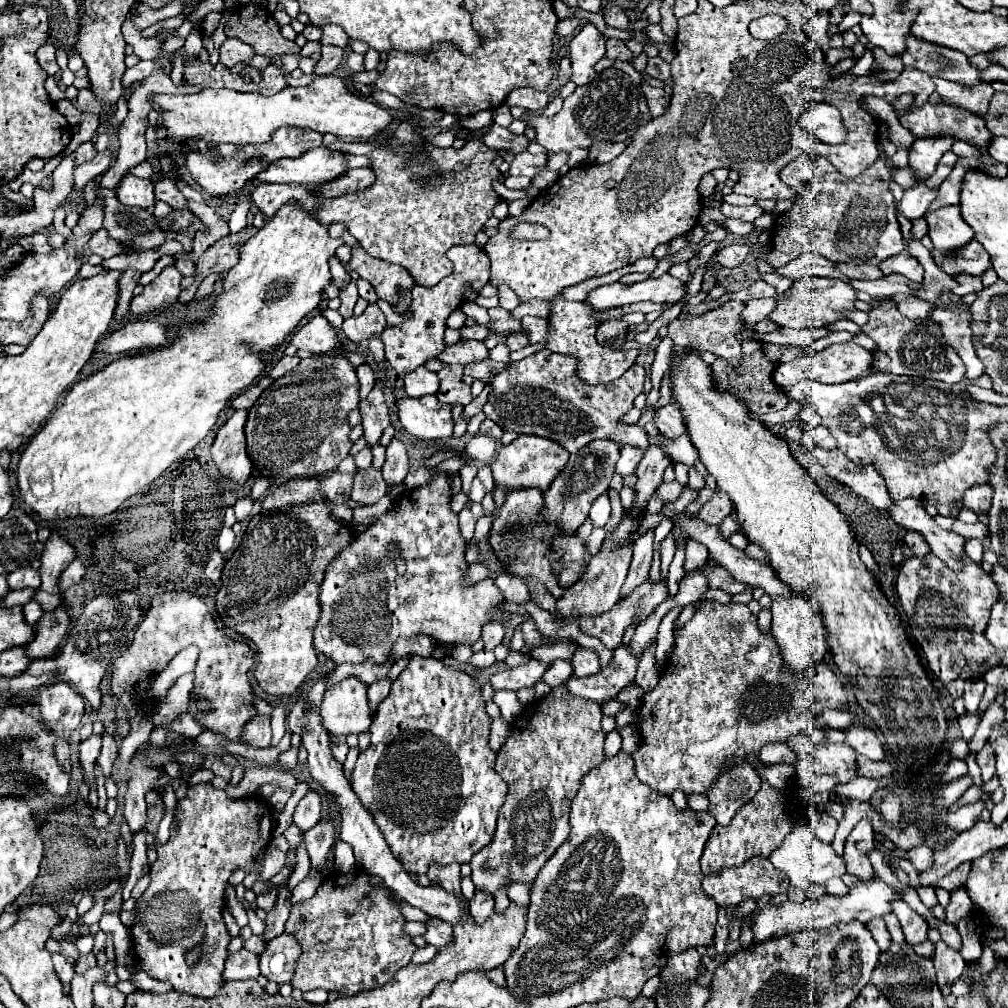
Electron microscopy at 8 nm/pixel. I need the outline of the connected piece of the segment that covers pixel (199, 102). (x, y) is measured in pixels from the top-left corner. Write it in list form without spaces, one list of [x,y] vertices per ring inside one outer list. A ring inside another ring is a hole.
[[[320,76],[308,86],[284,88],[274,96],[260,94],[242,94],[236,90],[202,90],[198,94],[168,96],[156,94],[154,98],[164,114],[162,124],[168,128],[170,136],[176,138],[194,138],[194,140],[212,140],[232,142],[232,144],[258,144],[268,142],[272,134],[282,126],[312,128],[320,134],[334,134],[338,138],[356,138],[368,140],[376,132],[384,130],[392,122],[392,114],[382,106],[368,102],[354,94],[342,76]]]

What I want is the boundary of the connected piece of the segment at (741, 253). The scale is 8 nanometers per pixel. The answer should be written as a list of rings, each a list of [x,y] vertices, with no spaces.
[[[734,242],[734,244],[728,244],[724,246],[722,250],[716,252],[716,260],[722,264],[722,266],[728,266],[728,268],[734,268],[738,266],[746,254],[750,252],[750,246],[746,242]]]

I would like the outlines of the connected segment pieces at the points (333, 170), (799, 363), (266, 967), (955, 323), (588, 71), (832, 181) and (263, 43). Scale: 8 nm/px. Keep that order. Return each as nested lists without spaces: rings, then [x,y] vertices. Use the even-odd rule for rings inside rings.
[[[314,148],[304,156],[290,160],[282,158],[270,162],[268,168],[256,174],[260,182],[278,182],[278,184],[324,184],[346,172],[346,162],[340,152],[326,148]]]
[[[848,342],[848,344],[832,344],[812,356],[804,354],[792,362],[778,364],[772,378],[782,390],[788,390],[794,382],[800,382],[800,380],[814,380],[814,382],[822,382],[822,384],[844,384],[844,382],[850,382],[850,380],[856,380],[856,378],[868,374],[870,370],[872,370],[872,352],[864,350],[862,346],[858,346],[854,342]]]
[[[282,932],[280,936],[276,936],[276,940],[270,940],[268,948],[262,952],[260,972],[268,980],[286,984],[292,980],[298,956],[300,956],[300,942],[294,936],[290,936],[290,932]]]
[[[910,236],[910,238],[906,240],[906,246],[908,246],[906,250],[908,250],[908,252],[920,262],[920,266],[924,268],[924,280],[922,280],[922,284],[914,290],[914,296],[920,298],[920,300],[924,300],[924,302],[928,302],[928,304],[932,304],[932,310],[930,310],[928,316],[940,326],[940,330],[944,332],[944,338],[948,340],[948,344],[952,344],[952,348],[956,348],[956,354],[962,358],[964,368],[966,368],[966,374],[964,374],[966,380],[976,380],[976,378],[984,376],[984,364],[982,364],[982,360],[980,360],[978,354],[976,354],[974,338],[972,338],[974,334],[972,334],[970,304],[964,304],[964,302],[962,302],[962,296],[958,296],[958,294],[954,292],[954,288],[958,286],[958,282],[936,266],[930,250],[924,248],[924,244],[922,244],[918,238]]]
[[[586,22],[582,30],[572,38],[570,42],[570,62],[572,62],[570,80],[576,86],[588,84],[590,80],[596,78],[596,72],[592,70],[592,66],[604,56],[606,52],[604,44],[606,44],[606,38],[590,22]]]
[[[802,154],[780,172],[780,178],[800,196],[794,200],[794,206],[788,212],[774,220],[774,230],[770,230],[772,252],[768,254],[768,262],[772,268],[784,266],[808,252],[818,252],[830,262],[880,264],[888,256],[904,250],[900,224],[896,220],[896,200],[888,190],[892,174],[884,158],[878,158],[860,176],[848,180],[838,174],[838,170],[826,158]],[[810,220],[822,220],[822,226],[814,226],[810,230]]]
[[[238,4],[230,20],[224,24],[224,32],[254,46],[256,54],[262,54],[266,58],[272,58],[274,54],[294,54],[302,50],[296,42],[286,40],[280,34],[280,26],[266,8],[254,4]]]

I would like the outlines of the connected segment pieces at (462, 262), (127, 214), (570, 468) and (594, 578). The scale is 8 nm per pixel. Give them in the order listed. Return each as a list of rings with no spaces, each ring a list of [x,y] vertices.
[[[476,244],[454,246],[448,250],[446,256],[454,264],[452,274],[442,278],[432,288],[414,286],[410,290],[410,306],[406,308],[404,314],[400,314],[406,320],[400,324],[388,324],[382,332],[386,362],[398,372],[398,376],[402,376],[404,372],[412,372],[414,368],[422,366],[426,360],[438,356],[444,350],[444,346],[446,346],[444,344],[446,320],[456,308],[460,308],[466,302],[466,288],[480,292],[488,282],[490,260],[480,246],[476,246]]]
[[[96,186],[96,200],[104,204],[104,228],[112,240],[132,244],[132,254],[156,250],[166,242],[164,232],[156,228],[156,216],[144,208],[128,208],[116,200],[114,190]]]
[[[594,440],[592,444],[584,446],[580,452],[570,454],[568,464],[556,476],[548,492],[544,494],[544,514],[548,520],[560,524],[562,530],[574,532],[588,516],[592,502],[608,490],[608,484],[614,476],[616,460],[620,458],[620,446],[612,440]]]
[[[624,512],[616,530],[604,538],[600,552],[596,556],[592,556],[592,560],[588,562],[588,570],[584,572],[584,578],[580,582],[576,582],[572,588],[564,590],[562,598],[558,600],[558,616],[562,616],[562,618],[570,618],[570,616],[576,618],[580,614],[594,616],[594,614],[602,614],[602,612],[610,610],[618,602],[620,588],[628,574],[628,566],[632,562],[632,546],[634,546],[632,536],[638,528],[640,528],[640,522],[636,518],[632,518],[628,512]]]

